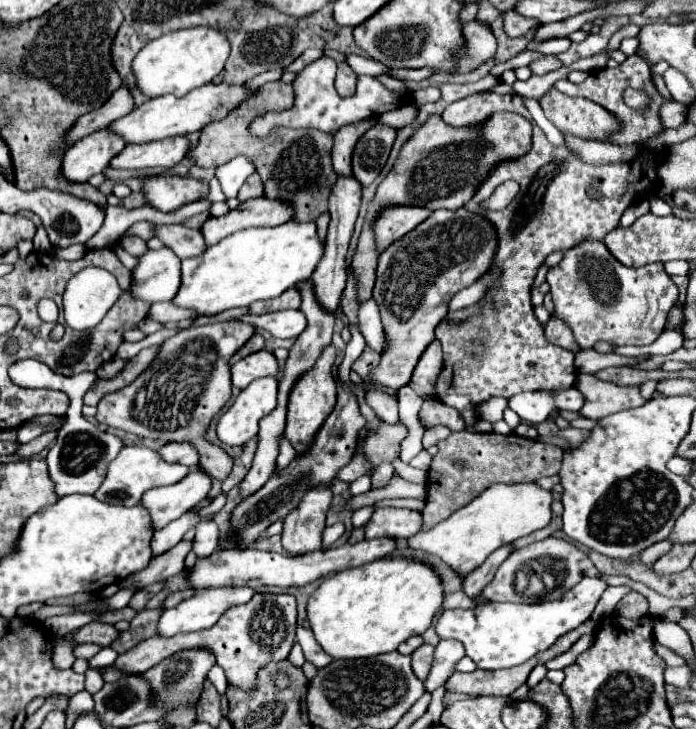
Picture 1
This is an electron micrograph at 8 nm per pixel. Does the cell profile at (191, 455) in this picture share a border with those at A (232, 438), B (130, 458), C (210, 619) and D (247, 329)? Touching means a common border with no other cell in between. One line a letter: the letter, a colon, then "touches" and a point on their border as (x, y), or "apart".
A: apart
B: touches (172, 462)
C: apart
D: touches (191, 445)

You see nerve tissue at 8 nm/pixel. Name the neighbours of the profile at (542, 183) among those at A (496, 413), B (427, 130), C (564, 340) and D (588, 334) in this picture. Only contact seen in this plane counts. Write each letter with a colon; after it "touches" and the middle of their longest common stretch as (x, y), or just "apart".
A: touches (484, 403)
B: touches (501, 160)
C: touches (555, 344)
D: touches (582, 241)

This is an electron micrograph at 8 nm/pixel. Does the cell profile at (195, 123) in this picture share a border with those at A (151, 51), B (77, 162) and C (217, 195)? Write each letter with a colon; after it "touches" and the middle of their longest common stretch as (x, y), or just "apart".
A: touches (182, 95)
B: touches (116, 135)
C: apart

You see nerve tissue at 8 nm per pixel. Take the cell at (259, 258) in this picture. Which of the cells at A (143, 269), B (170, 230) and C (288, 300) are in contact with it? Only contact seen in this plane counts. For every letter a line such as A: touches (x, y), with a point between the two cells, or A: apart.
A: touches (180, 279)
B: touches (195, 255)
C: touches (274, 297)

